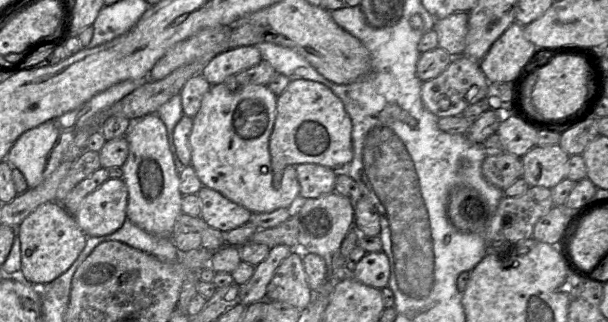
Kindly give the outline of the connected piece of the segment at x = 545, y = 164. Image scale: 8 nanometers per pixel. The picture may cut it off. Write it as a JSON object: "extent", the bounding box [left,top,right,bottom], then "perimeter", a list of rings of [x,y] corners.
{"extent":[521,144,569,189],"perimeter":[[[559,144],[536,145],[521,157],[522,178],[530,187],[552,189],[566,179],[569,157]]]}

